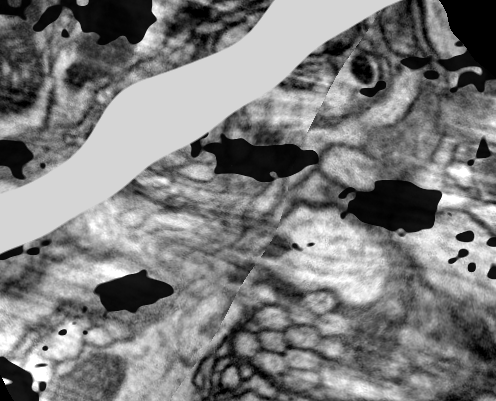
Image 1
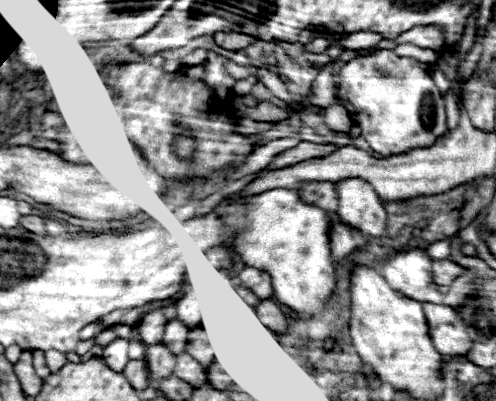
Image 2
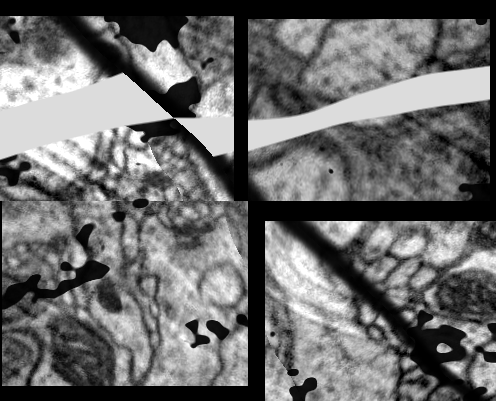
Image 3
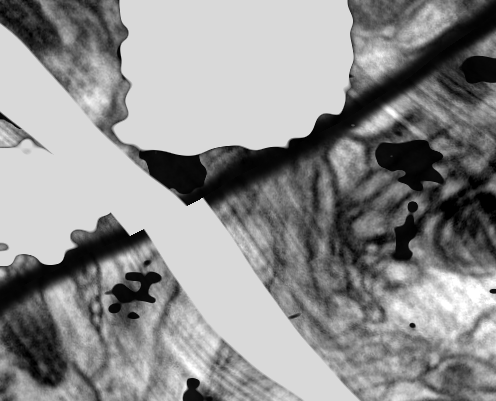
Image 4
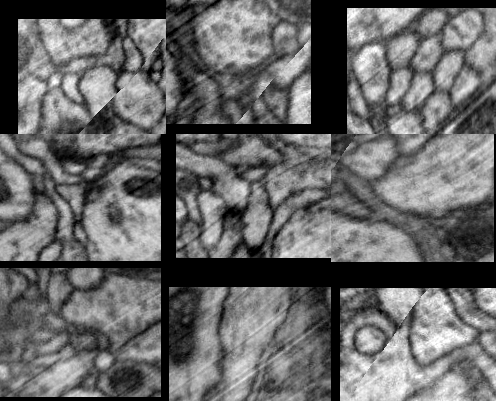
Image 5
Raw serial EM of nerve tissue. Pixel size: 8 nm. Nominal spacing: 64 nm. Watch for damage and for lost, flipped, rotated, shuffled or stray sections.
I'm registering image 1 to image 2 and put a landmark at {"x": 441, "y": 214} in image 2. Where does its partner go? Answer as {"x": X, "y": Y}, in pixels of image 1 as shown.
{"x": 417, "y": 133}

